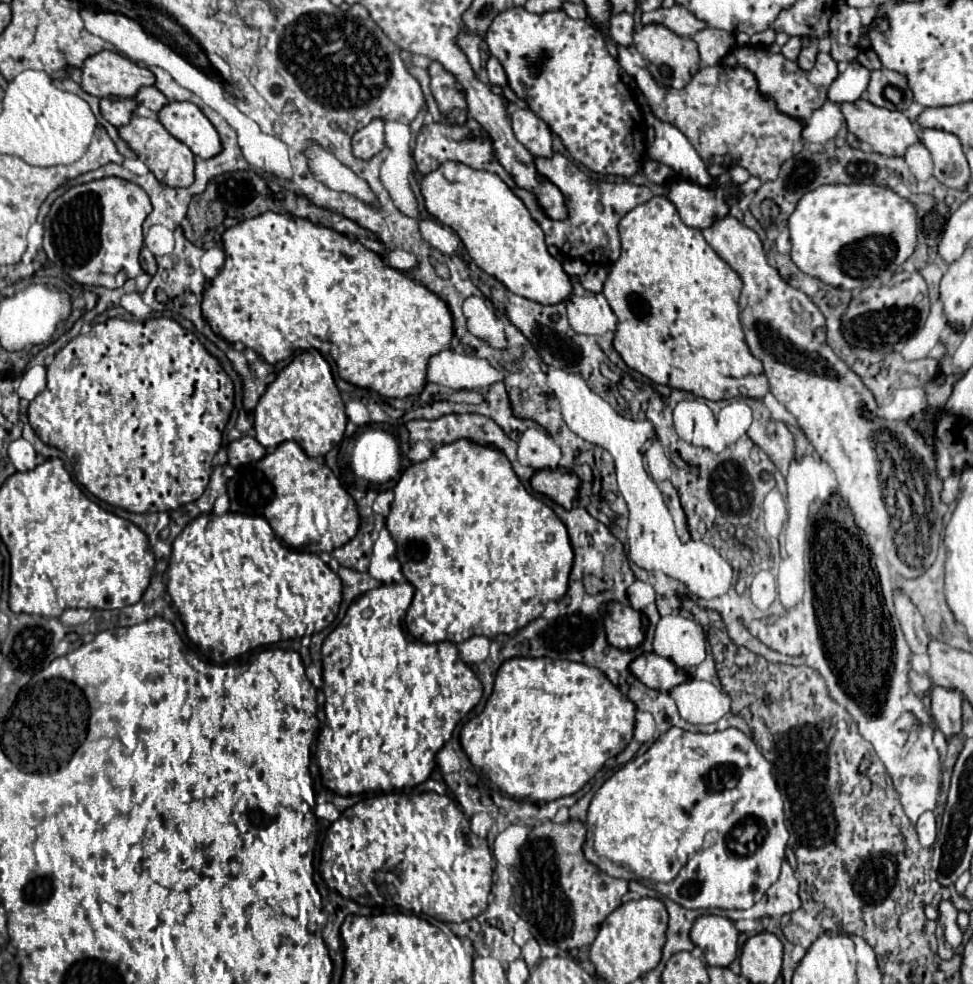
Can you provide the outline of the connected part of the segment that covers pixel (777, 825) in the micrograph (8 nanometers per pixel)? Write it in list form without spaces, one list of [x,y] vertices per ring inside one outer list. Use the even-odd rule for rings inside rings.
[[[671,727],[643,755],[635,757],[623,769],[619,769],[611,779],[607,779],[605,785],[599,787],[599,791],[593,795],[593,799],[591,799],[593,803],[589,805],[589,819],[585,821],[585,827],[587,827],[587,841],[583,845],[585,859],[589,863],[597,865],[603,873],[607,873],[611,877],[619,877],[625,881],[639,881],[687,909],[749,909],[779,879],[781,863],[785,859],[785,850],[790,837],[789,831],[785,827],[783,809],[785,801],[775,785],[772,768],[773,765],[757,749],[755,741],[749,735],[741,733],[739,729],[725,729],[725,731],[715,731],[715,733],[691,733],[691,731],[683,731],[679,727]],[[745,845],[747,845],[747,853],[717,853],[715,851],[715,849],[743,849]]]

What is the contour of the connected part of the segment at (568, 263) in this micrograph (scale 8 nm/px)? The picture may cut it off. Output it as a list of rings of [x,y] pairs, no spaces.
[[[567,258],[562,262],[563,269],[567,271],[567,275],[585,275],[589,266],[585,261],[575,258]]]

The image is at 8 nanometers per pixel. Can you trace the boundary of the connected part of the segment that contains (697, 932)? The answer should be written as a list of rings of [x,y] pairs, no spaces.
[[[701,915],[699,919],[695,919],[689,935],[691,935],[691,941],[697,947],[701,947],[707,965],[729,967],[731,961],[737,957],[737,937],[739,937],[739,931],[733,927],[733,921],[729,921],[725,917],[719,917],[719,915]]]

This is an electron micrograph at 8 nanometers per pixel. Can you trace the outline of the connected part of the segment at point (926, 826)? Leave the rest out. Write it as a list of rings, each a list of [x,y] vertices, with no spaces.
[[[925,811],[917,823],[915,823],[915,831],[917,831],[917,837],[919,837],[919,843],[921,847],[931,847],[935,843],[935,837],[937,837],[937,827],[935,827],[935,815],[933,811]]]

